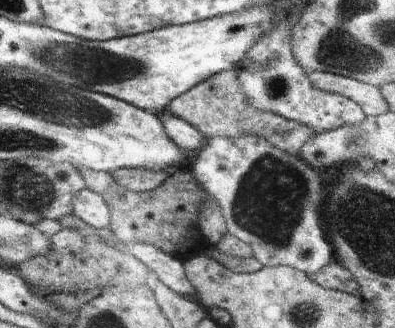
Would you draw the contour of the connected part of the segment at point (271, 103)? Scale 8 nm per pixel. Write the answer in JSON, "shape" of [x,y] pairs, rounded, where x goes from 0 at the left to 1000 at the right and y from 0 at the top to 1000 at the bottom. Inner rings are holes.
{"shape":[[[732,61],[706,64],[681,101],[671,101],[630,149],[623,174],[590,207],[600,216],[600,241],[610,253],[630,320],[661,338],[701,345],[762,381],[777,381],[797,405],[838,399],[853,387],[873,387],[873,381],[909,381],[927,357],[919,335],[884,296],[808,277],[787,253],[782,232],[742,168]]]}

